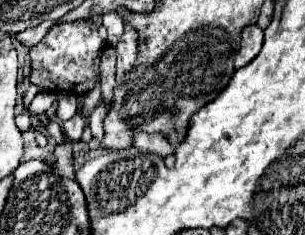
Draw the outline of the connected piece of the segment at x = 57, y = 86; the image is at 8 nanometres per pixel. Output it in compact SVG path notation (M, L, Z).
M92 20L58 22L48 34L30 48L30 82L48 92L72 92L86 94L96 86L94 60L102 50L102 40L98 36L98 26Z

